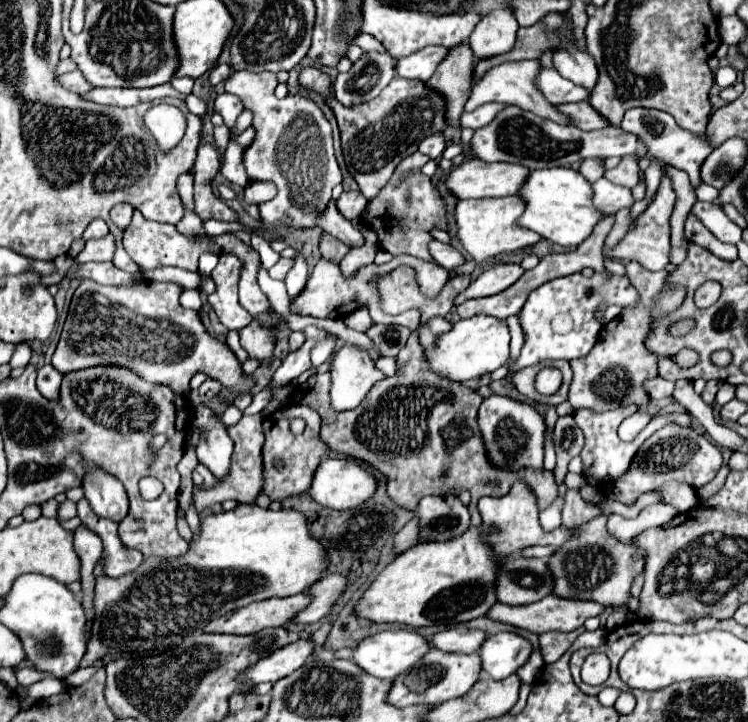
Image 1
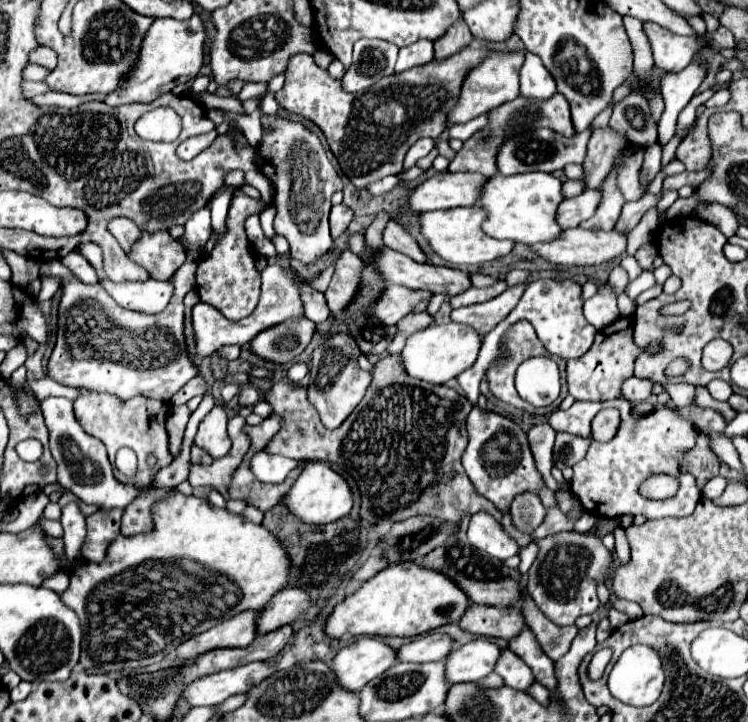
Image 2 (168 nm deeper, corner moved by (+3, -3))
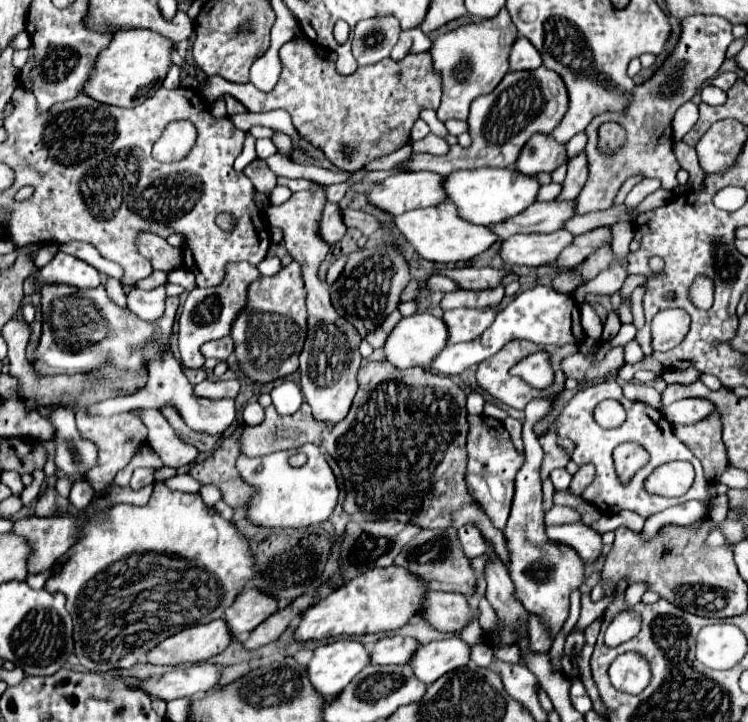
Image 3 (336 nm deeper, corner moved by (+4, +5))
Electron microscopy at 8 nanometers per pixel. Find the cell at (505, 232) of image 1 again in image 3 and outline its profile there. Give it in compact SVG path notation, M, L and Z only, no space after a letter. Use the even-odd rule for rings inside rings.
M443 202L433 208L411 210L407 214L397 216L395 224L399 232L415 246L421 258L431 260L431 262L441 262L441 264L455 264L455 262L471 260L473 256L485 252L497 240L497 234L493 230L487 230L487 226L477 226L477 224L463 220L457 214L457 208L453 206L453 202Z

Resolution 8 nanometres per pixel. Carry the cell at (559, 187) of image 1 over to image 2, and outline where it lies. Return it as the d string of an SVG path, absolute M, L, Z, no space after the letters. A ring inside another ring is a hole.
M528 172L528 174L514 174L492 176L482 188L478 196L478 206L486 212L486 220L482 222L482 230L500 240L512 240L522 244L536 244L536 242L550 242L562 230L556 224L556 206L562 198L562 182L552 174Z

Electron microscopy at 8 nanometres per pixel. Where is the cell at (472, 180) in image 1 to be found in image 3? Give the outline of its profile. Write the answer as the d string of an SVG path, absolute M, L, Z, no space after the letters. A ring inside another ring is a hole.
M395 170L385 182L373 186L369 202L393 216L447 202L443 176L427 170Z

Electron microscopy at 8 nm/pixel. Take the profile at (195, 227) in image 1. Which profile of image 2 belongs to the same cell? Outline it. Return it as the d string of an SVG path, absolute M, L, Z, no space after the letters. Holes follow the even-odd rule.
M188 254L184 266L180 266L172 278L174 296L164 312L156 316L144 316L134 310L126 310L118 306L100 284L86 286L82 284L60 260L46 260L40 264L40 276L58 276L62 280L62 294L58 306L58 338L56 346L48 360L48 376L64 386L78 386L94 392L114 394L120 400L128 400L134 396L148 396L160 402L170 402L170 398L198 374L196 366L190 362L186 344L184 344L184 296L194 290L198 254Z

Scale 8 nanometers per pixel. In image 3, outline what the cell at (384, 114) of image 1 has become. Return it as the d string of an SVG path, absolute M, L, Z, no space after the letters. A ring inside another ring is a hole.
M295 38L281 46L279 58L283 62L283 72L277 86L271 92L255 92L251 84L231 84L225 78L213 76L209 78L209 88L203 90L207 102L215 102L219 96L229 94L237 98L249 112L271 112L271 110L285 110L289 112L293 126L301 136L305 136L313 146L321 148L325 156L343 172L357 172L371 160L389 156L391 152L399 150L409 142L409 132L419 120L421 110L431 108L437 110L443 94L441 74L433 68L433 58L429 52L409 54L401 62L385 58L375 66L363 66L351 76L341 76L335 70L335 64L327 58L317 54L317 46L307 38Z

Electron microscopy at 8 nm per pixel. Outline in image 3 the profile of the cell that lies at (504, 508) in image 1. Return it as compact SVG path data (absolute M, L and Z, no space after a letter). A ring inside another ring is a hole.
M467 524L467 526L463 526L461 530L459 530L459 540L461 540L461 544L463 544L463 550L465 550L465 554L469 554L469 558L475 558L475 556L481 556L481 554L485 554L485 550L487 550L487 540L485 540L485 536L481 534L481 530L473 524Z

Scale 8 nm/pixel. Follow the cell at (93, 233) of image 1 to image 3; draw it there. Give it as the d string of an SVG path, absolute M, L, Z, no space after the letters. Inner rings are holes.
M109 278L109 280L107 280L107 284L105 284L105 290L107 290L109 298L111 298L115 304L119 304L119 306L125 306L125 292L123 292L123 288L121 288L119 280L115 280L115 278Z

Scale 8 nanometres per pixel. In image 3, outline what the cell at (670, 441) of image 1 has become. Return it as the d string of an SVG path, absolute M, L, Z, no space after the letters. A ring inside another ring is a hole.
M711 414L711 418L705 418L703 422L691 424L691 426L677 426L675 434L691 448L691 452L701 460L705 478L709 482L717 480L721 476L721 464L723 470L727 466L727 450L721 442L721 430L719 430L719 416Z

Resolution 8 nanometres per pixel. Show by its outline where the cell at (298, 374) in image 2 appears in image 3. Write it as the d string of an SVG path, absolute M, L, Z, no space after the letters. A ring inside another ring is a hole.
M285 378L283 384L271 390L271 400L279 410L279 414L293 414L303 404L301 390L291 378Z

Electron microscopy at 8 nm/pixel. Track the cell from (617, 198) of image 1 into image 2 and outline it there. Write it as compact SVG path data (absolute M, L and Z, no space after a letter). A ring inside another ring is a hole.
M586 190L576 198L562 200L556 210L556 222L560 222L560 228L576 228L580 222L588 220L600 204L600 190Z

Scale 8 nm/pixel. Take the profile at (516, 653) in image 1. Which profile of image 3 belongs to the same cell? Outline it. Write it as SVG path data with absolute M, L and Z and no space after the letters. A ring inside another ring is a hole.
M451 636L445 640L419 646L415 658L411 660L411 666L417 678L431 684L445 672L467 666L469 660L471 660L471 646L457 636Z

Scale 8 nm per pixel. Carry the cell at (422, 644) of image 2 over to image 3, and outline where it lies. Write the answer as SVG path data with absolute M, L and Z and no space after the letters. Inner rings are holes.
M385 636L371 648L371 662L375 664L405 664L419 648L415 638L405 636Z

